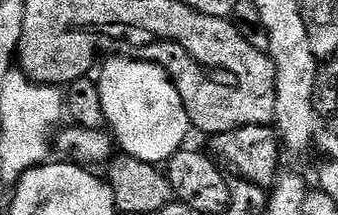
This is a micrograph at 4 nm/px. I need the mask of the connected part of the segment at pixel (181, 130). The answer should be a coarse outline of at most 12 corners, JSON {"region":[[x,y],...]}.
{"region":[[109,56],[98,84],[115,144],[155,166],[185,148],[182,95],[149,61]]}

